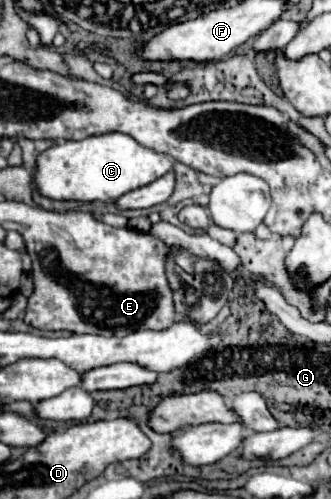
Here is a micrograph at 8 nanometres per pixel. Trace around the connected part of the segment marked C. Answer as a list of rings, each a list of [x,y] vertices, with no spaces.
[[[106,133],[88,137],[82,141],[62,141],[42,151],[34,169],[34,189],[48,199],[62,201],[104,201],[112,203],[128,191],[140,189],[168,171],[172,171],[174,159],[164,153],[156,153],[138,145],[130,135]]]

